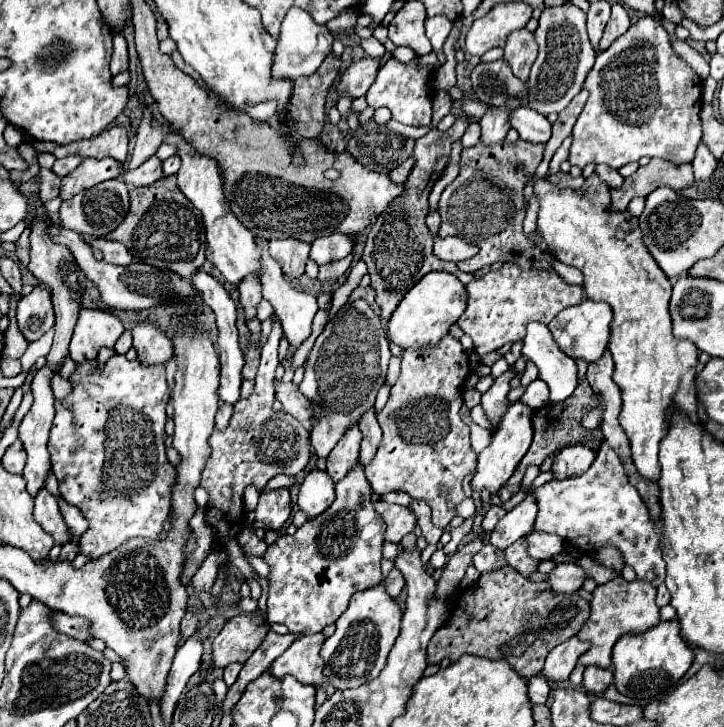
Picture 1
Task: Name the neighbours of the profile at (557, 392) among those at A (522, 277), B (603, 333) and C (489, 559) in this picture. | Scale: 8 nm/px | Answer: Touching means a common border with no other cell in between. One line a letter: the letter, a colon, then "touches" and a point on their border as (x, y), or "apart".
A: touches (531, 322)
B: touches (557, 345)
C: apart

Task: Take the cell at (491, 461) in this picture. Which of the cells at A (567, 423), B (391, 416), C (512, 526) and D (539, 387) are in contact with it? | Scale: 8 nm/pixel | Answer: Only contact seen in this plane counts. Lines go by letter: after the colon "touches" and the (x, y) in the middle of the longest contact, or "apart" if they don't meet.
A: touches (526, 451)
B: touches (476, 462)
C: apart
D: touches (527, 404)

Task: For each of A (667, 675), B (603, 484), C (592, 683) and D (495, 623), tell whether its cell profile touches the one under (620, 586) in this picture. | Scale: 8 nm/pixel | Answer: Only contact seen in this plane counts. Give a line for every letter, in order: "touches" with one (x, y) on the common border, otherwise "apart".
A: touches (626, 635)
B: touches (647, 581)
C: touches (599, 666)
D: touches (586, 619)

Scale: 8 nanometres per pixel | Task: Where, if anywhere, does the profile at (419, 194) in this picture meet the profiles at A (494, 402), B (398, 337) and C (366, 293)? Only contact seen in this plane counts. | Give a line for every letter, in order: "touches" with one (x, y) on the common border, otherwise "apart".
A: apart
B: touches (421, 279)
C: touches (375, 300)

